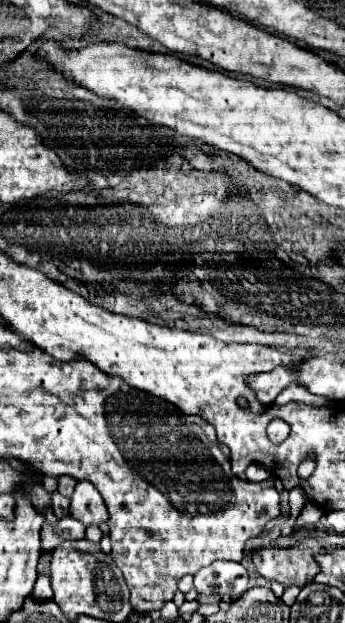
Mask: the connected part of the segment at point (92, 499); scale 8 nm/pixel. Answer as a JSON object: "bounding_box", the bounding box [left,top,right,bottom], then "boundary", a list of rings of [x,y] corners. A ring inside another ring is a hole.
{"bounding_box":[69,482,109,526],"boundary":[[[79,482],[75,486],[69,512],[85,526],[99,526],[109,516],[99,490],[91,482]]]}

